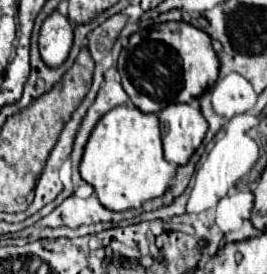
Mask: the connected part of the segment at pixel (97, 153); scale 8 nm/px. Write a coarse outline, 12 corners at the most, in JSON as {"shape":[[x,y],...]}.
{"shape":[[112,108],[80,174],[110,212],[164,196],[158,116]]}

